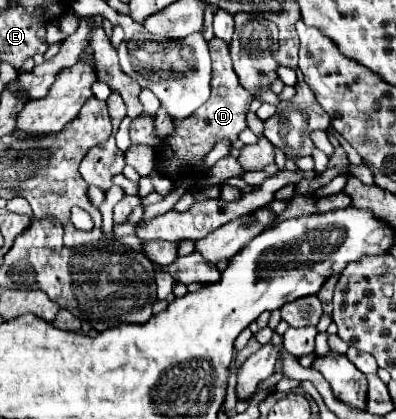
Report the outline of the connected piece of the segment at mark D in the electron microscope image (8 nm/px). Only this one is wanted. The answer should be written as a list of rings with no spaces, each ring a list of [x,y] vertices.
[[[212,38],[210,42],[210,56],[212,56],[212,94],[204,106],[200,106],[190,118],[182,118],[174,122],[174,132],[166,138],[160,138],[154,128],[154,116],[140,114],[130,124],[130,140],[132,144],[144,144],[154,148],[156,152],[156,172],[170,180],[180,180],[186,176],[200,176],[206,174],[210,168],[204,164],[206,154],[212,150],[212,146],[228,138],[232,142],[238,140],[238,134],[246,128],[246,112],[250,108],[250,102],[254,96],[244,90],[238,82],[238,76],[232,68],[228,44],[220,38]]]

